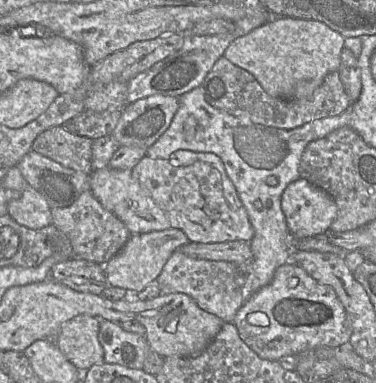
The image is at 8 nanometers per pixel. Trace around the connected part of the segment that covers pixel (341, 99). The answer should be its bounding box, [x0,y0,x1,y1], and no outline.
[201,55,351,130]

